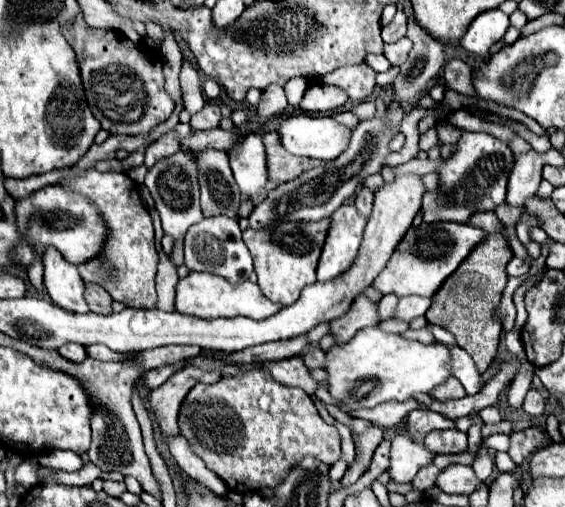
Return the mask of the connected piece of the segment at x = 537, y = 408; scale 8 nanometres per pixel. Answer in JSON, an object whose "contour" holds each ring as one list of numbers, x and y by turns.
{"contour":[[529,389,527,397,523,401,523,409,525,409,527,415,533,415,533,417,543,415,545,413,545,399,543,399,543,395,537,389]]}

